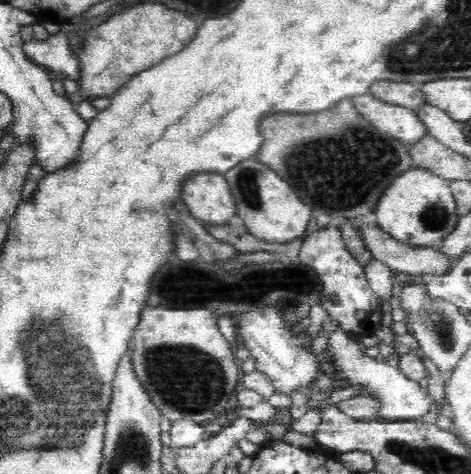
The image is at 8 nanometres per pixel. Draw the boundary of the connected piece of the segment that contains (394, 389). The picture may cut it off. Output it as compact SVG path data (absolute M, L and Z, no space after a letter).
M336 322L320 325L320 329L316 329L316 337L324 341L320 357L328 361L328 377L332 377L335 389L352 389L356 397L368 396L374 399L377 403L377 419L381 423L419 419L429 412L432 400L428 390L426 392L419 382L408 378L399 366L390 366L387 361L376 361L367 356L354 341L354 336L342 330Z

